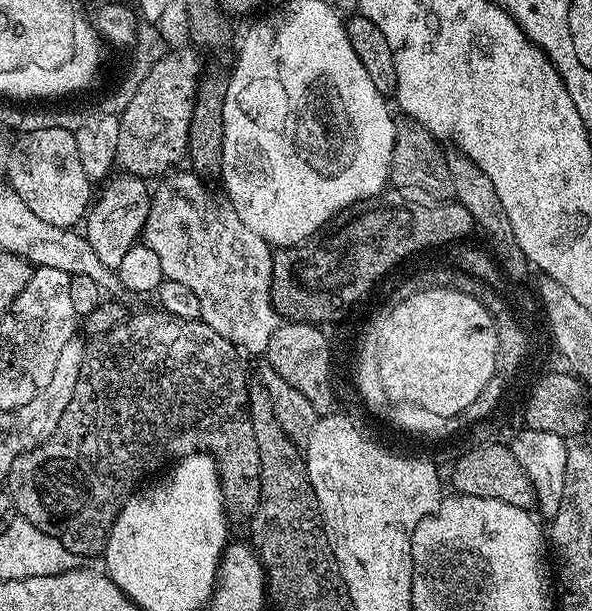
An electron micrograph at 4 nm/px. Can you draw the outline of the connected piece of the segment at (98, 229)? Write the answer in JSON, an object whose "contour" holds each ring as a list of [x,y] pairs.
{"contour":[[[113,175],[103,185],[105,188],[101,192],[99,189],[94,203],[89,207],[86,223],[82,228],[90,246],[94,246],[94,254],[98,254],[98,262],[113,270],[121,264],[122,257],[141,239],[144,223],[150,214],[153,195],[150,186],[148,188],[149,181],[145,177],[119,175]]]}

